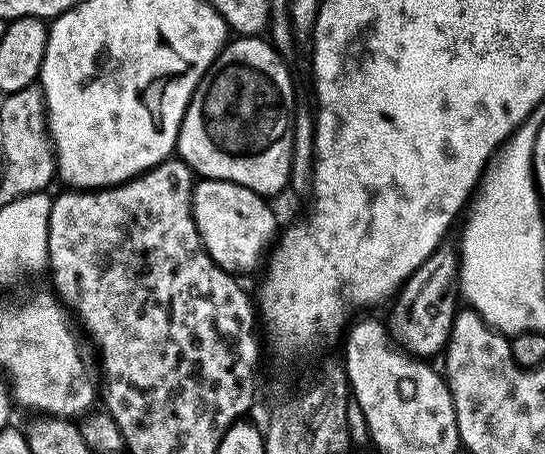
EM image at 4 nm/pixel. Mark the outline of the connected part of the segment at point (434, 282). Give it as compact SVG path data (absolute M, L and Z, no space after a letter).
M449 244L435 248L432 256L420 264L412 272L412 276L402 283L397 291L398 298L388 319L389 337L406 354L419 360L434 360L446 349L446 342L450 339L454 317L460 309L460 291L458 288L458 263L460 254Z

